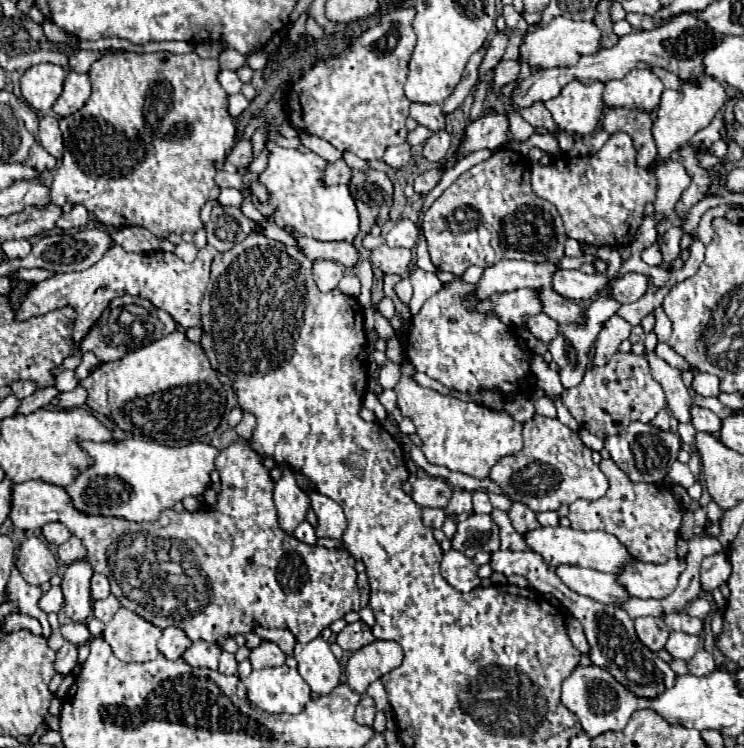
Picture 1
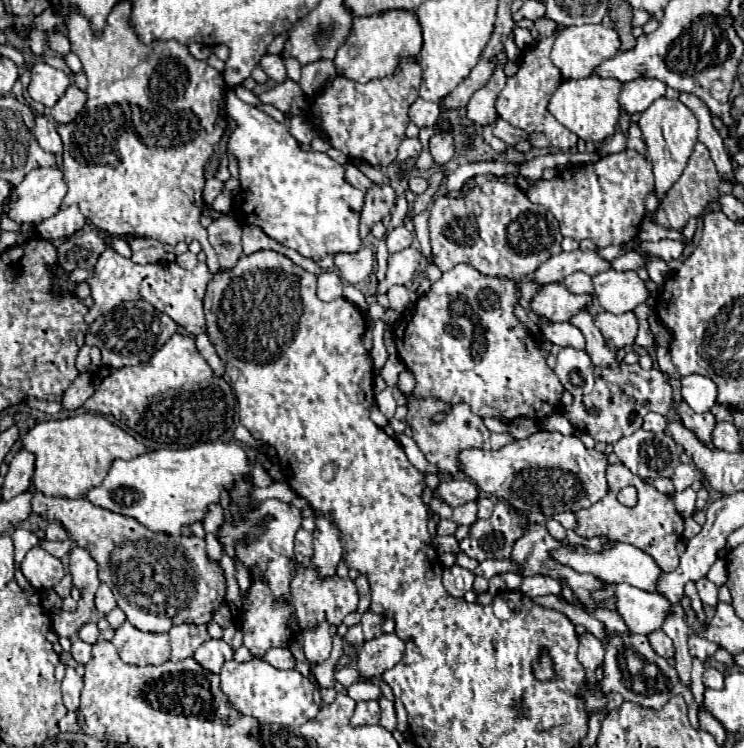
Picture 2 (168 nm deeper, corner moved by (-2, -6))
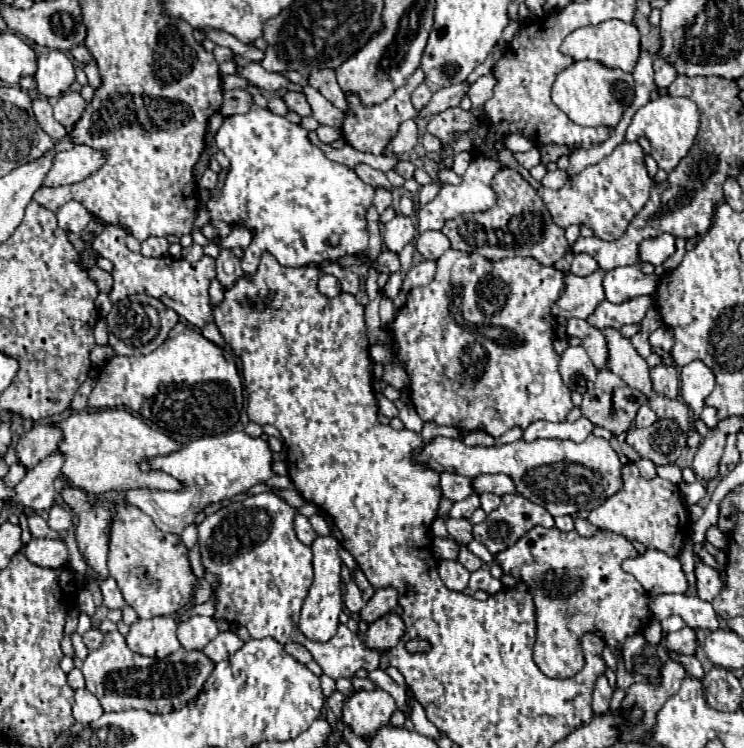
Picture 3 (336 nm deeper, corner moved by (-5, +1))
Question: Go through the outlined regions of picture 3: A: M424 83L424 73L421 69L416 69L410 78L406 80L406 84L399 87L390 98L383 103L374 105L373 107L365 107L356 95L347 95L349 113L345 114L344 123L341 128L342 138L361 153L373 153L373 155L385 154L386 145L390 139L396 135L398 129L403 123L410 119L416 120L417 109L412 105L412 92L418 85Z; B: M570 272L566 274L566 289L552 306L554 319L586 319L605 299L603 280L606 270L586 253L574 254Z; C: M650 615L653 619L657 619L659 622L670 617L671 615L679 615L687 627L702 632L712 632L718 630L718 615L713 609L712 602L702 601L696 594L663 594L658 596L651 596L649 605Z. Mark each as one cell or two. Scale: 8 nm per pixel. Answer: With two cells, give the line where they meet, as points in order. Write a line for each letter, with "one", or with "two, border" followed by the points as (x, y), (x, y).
A: one
B: two, border (599, 268), (596, 268), (586, 276), (570, 272)
C: one

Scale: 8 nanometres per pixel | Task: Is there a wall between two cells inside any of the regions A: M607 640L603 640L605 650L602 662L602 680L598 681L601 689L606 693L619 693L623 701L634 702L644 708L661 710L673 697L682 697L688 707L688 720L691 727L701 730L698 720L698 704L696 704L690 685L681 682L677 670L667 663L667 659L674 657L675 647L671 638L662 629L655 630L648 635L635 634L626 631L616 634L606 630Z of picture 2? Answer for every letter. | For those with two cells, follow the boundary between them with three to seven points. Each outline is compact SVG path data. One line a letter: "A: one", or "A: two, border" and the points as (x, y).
A: two, border (646, 635), (650, 646), (666, 659)

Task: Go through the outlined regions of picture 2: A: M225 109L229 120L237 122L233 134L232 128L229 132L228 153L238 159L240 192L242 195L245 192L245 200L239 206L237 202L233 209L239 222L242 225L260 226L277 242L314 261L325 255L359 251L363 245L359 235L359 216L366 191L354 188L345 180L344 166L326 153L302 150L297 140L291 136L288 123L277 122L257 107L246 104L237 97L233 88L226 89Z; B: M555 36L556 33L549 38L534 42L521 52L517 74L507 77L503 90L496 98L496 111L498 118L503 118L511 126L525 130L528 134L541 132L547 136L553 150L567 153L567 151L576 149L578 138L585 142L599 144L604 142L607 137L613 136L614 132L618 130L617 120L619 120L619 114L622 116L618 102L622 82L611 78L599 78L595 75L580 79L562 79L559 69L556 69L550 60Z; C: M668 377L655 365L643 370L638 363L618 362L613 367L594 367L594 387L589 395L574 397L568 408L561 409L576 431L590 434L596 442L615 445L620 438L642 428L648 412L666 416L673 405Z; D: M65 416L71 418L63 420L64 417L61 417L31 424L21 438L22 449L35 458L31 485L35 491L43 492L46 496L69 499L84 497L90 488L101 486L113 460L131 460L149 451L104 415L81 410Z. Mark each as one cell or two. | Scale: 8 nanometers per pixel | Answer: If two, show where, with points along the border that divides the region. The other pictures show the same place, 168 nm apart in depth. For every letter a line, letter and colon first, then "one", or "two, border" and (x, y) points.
A: one
B: two, border (562, 79), (550, 96), (547, 108), (557, 120), (578, 137)
C: one
D: one

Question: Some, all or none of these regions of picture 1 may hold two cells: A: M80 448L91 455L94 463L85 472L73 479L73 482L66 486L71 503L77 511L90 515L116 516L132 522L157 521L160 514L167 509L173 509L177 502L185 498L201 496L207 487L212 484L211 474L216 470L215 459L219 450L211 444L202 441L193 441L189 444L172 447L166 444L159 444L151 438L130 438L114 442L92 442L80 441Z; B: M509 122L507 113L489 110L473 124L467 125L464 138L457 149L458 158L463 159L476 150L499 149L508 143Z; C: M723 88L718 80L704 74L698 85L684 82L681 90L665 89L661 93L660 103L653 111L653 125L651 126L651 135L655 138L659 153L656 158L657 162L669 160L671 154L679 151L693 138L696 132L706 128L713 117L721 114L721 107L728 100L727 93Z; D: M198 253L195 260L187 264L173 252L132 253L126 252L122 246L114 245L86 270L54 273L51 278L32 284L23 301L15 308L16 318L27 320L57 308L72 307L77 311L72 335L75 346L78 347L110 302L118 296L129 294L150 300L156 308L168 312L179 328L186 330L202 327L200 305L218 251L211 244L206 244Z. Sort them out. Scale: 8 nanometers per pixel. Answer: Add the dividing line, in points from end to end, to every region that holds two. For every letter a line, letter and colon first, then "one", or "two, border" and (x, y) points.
A: one
B: one
C: one
D: one

